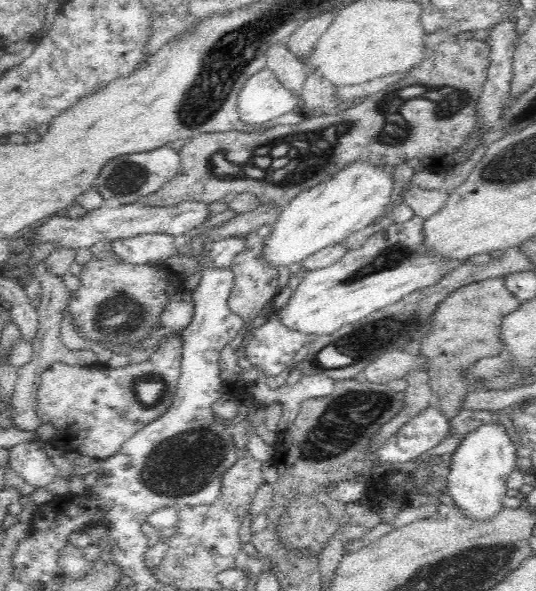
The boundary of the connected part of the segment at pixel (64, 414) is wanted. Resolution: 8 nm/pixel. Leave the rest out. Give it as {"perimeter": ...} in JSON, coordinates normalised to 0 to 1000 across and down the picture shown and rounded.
{"perimeter":[[[319,562],[302,572],[299,585],[284,597],[278,611],[263,616],[237,616],[220,623],[188,616],[131,618],[119,613],[91,618],[76,635],[69,668],[73,711],[103,724],[103,736],[90,750],[118,766],[146,765],[188,780],[222,766],[233,746],[241,746],[252,733],[259,733],[319,690],[332,657],[332,638],[338,635],[340,584],[338,572]]]}

